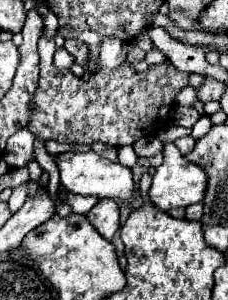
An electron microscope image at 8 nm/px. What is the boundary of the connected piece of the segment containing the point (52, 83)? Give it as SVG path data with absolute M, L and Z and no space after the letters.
M41 37L41 77L33 101L29 129L41 139L55 139L67 145L93 145L97 141L113 147L133 145L141 137L153 137L163 123L169 121L175 107L177 93L189 85L191 73L179 71L171 61L151 65L147 71L137 73L131 64L144 59L144 52L136 40L129 42L127 59L117 69L99 69L89 81L75 77L71 71L59 71L51 63L57 47L53 39Z

